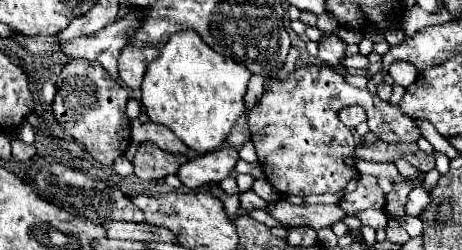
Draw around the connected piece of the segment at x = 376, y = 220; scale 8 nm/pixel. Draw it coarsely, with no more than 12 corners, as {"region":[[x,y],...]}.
{"region":[[361,210],[355,218],[371,228],[385,228],[387,214],[383,210]]}

